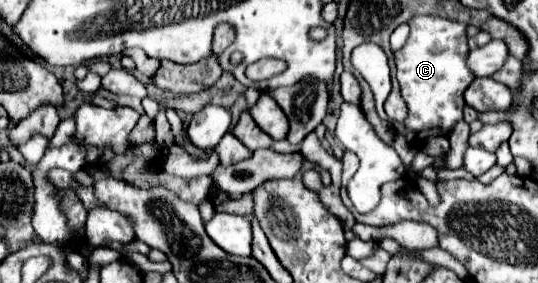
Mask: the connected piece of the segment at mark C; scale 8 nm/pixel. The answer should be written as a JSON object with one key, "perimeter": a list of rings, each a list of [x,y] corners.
{"perimeter":[[[415,16],[409,20],[409,26],[411,34],[407,44],[393,54],[401,96],[409,110],[403,126],[415,132],[437,130],[439,136],[447,136],[453,126],[463,120],[463,92],[475,78],[465,64],[469,52],[465,34],[467,26],[437,16]]]}

